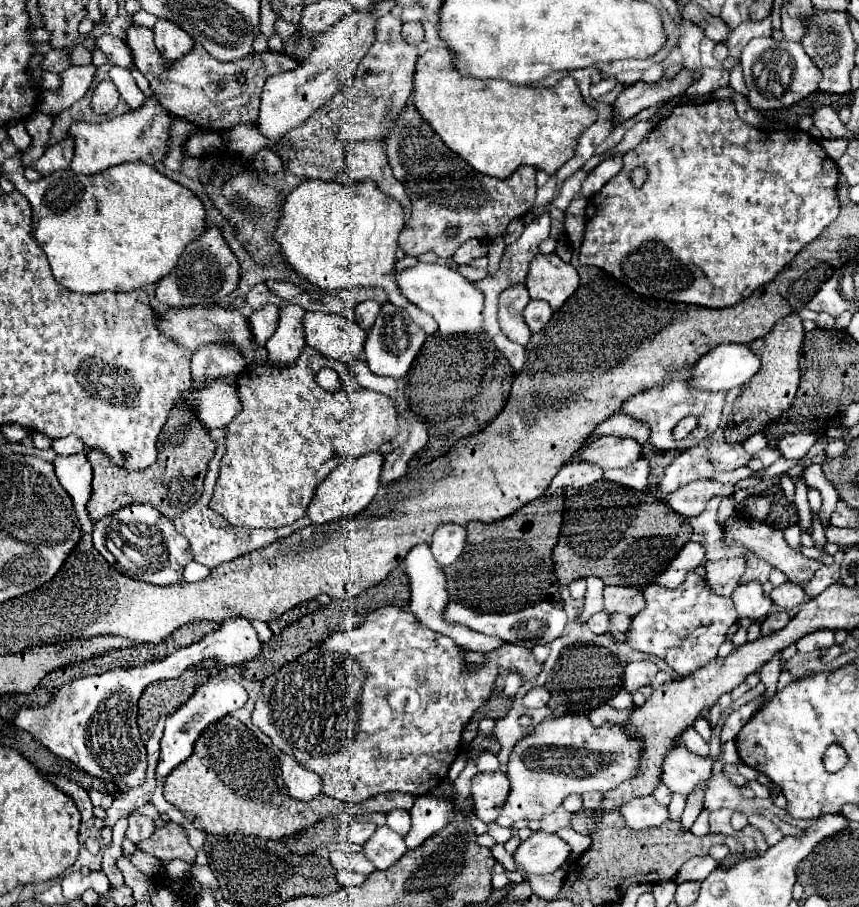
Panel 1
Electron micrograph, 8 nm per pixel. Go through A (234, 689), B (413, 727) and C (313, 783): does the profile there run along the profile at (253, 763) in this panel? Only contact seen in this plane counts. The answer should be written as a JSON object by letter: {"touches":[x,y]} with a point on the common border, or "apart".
{"A":{"touches":[195,743]},"B":{"touches":[328,796]},"C":{"touches":[286,787]}}

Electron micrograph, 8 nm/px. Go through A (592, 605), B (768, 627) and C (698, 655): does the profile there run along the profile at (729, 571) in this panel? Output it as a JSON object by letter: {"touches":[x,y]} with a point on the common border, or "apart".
{"A":"apart","B":"apart","C":{"touches":[711,589]}}

